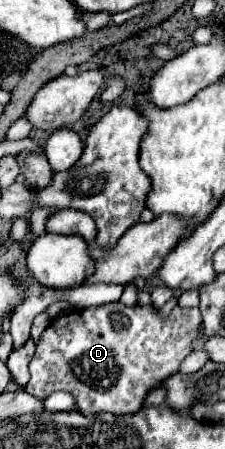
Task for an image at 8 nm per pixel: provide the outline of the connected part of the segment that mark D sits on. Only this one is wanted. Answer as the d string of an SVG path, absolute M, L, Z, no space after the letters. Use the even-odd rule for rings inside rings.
M121 302L103 304L97 308L81 308L55 318L39 338L35 356L29 364L31 380L25 392L45 400L49 394L63 390L73 394L75 406L81 414L135 414L141 408L147 392L159 382L179 372L181 360L193 352L193 342L201 338L201 314L199 308L179 308L175 306L167 320L155 316L153 306L125 306Z

